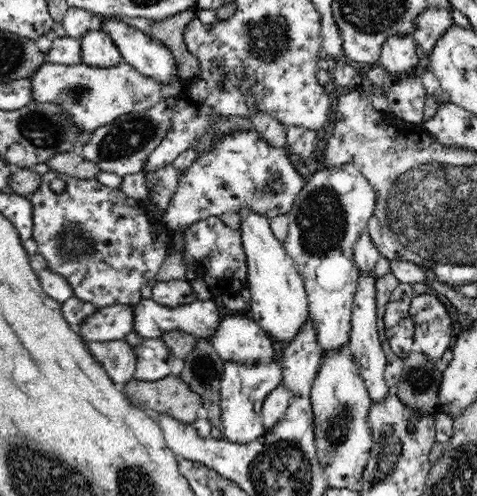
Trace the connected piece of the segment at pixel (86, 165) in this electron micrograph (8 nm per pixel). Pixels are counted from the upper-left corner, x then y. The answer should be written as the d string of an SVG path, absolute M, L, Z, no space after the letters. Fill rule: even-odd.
M66 152L50 157L46 163L52 171L68 174L82 180L95 179L102 174L102 169L91 160L86 160L80 154Z

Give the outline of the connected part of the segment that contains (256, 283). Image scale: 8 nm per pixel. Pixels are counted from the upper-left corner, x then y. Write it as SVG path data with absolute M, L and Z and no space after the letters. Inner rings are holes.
M240 212L240 218L242 218L242 222L239 231L245 249L251 294L248 315L262 327L263 332L268 332L276 342L284 344L284 342L294 341L309 317L307 290L303 278L296 268L294 259L286 252L283 241L276 238L272 232L268 217L257 216L255 212Z

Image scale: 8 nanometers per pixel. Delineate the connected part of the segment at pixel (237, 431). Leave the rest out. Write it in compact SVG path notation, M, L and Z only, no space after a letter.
M280 353L276 354L276 361L270 365L240 367L240 365L225 363L220 382L221 425L224 427L224 438L236 444L248 444L261 439L266 430L260 415L261 407L268 394L282 382L283 360Z

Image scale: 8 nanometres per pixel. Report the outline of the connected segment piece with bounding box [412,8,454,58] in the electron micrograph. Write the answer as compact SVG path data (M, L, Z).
M428 8L420 15L417 30L413 33L412 38L422 46L429 58L433 46L445 36L446 30L454 24L454 20L448 9Z

